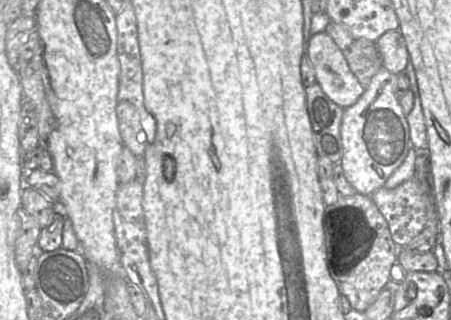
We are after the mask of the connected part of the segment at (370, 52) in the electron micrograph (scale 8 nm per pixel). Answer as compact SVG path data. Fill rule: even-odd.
M357 38L343 50L350 70L357 80L366 86L372 77L382 68L382 59L376 42Z

